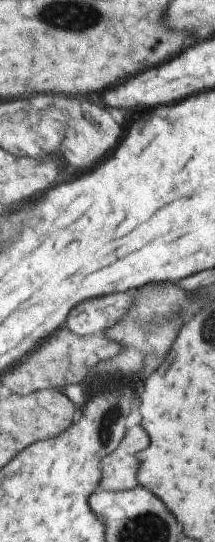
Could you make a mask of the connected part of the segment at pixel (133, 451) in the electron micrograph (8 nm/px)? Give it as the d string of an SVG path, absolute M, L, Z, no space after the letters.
M141 425L129 429L121 447L101 463L105 471L103 487L107 491L131 491L141 485L139 471L145 465L141 455L149 443L149 433Z

